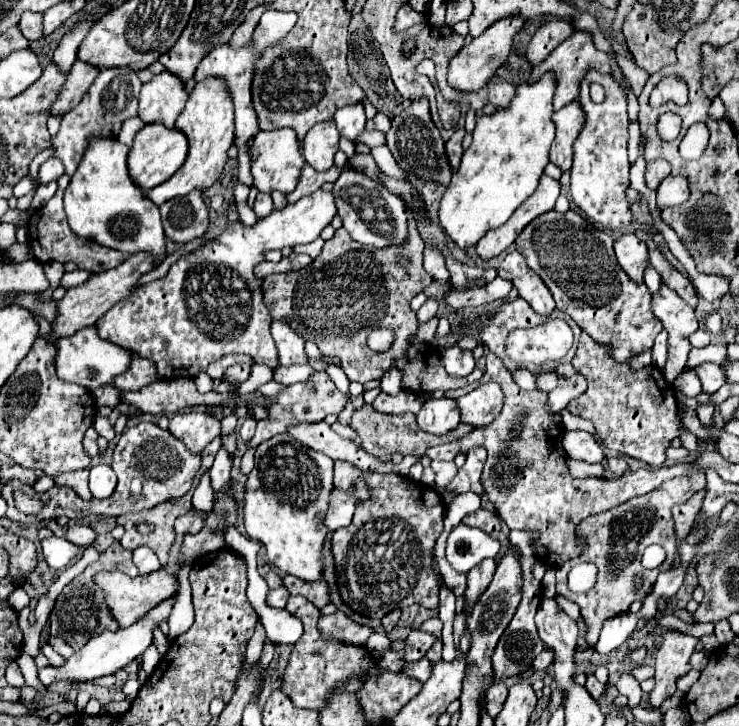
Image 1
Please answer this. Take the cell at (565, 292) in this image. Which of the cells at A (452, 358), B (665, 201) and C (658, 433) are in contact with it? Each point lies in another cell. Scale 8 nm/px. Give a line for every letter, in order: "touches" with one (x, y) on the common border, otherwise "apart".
A: apart
B: apart
C: touches (606, 346)

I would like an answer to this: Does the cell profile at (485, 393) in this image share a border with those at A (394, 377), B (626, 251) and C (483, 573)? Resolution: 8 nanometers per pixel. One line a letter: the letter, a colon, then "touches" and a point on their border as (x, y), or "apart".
A: apart
B: apart
C: apart

